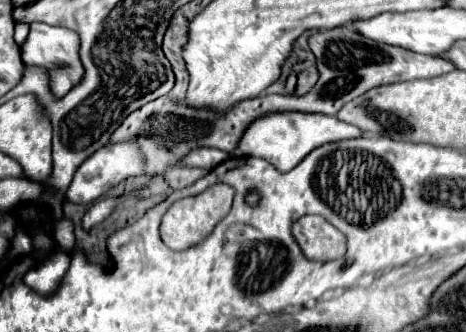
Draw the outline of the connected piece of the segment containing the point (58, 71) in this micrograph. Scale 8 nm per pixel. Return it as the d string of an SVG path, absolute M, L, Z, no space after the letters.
M34 22L34 24L30 24L30 34L20 50L22 50L22 62L26 66L44 68L48 72L50 92L54 94L54 98L64 98L70 92L70 88L74 88L84 76L84 66L78 56L80 42L78 42L78 34L74 30Z

